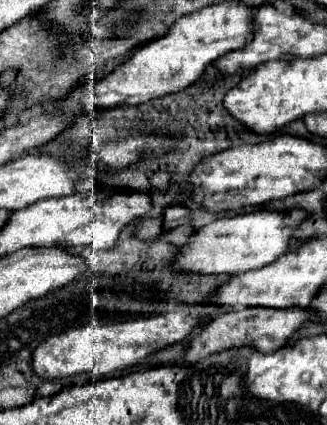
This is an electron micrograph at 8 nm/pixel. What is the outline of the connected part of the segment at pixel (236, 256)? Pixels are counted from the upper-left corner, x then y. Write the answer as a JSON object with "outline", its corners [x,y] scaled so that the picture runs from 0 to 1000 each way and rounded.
{"outline":[[[899,489],[881,499],[789,494],[771,504],[728,504],[709,513],[673,513],[648,527],[599,541],[581,569],[544,602],[544,635],[606,645],[740,645],[783,635],[826,616],[844,616],[875,598],[899,541],[930,522],[930,494]]]}

